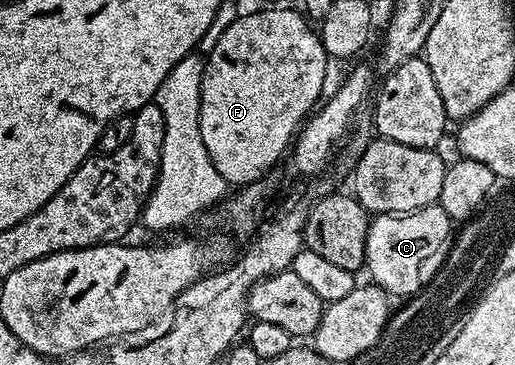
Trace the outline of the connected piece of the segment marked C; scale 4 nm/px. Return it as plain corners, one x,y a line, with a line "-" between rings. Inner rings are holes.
438,202
406,214
379,214
367,225
365,272
392,297
411,298
439,274
453,243
453,221

